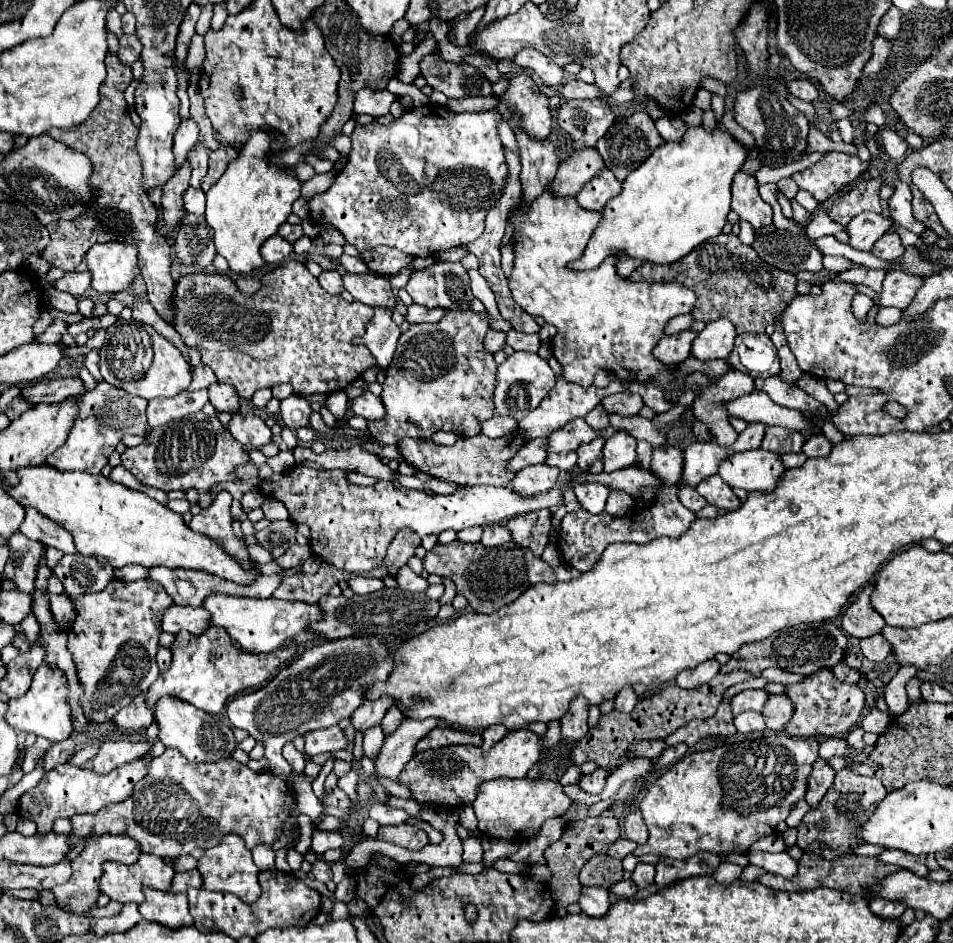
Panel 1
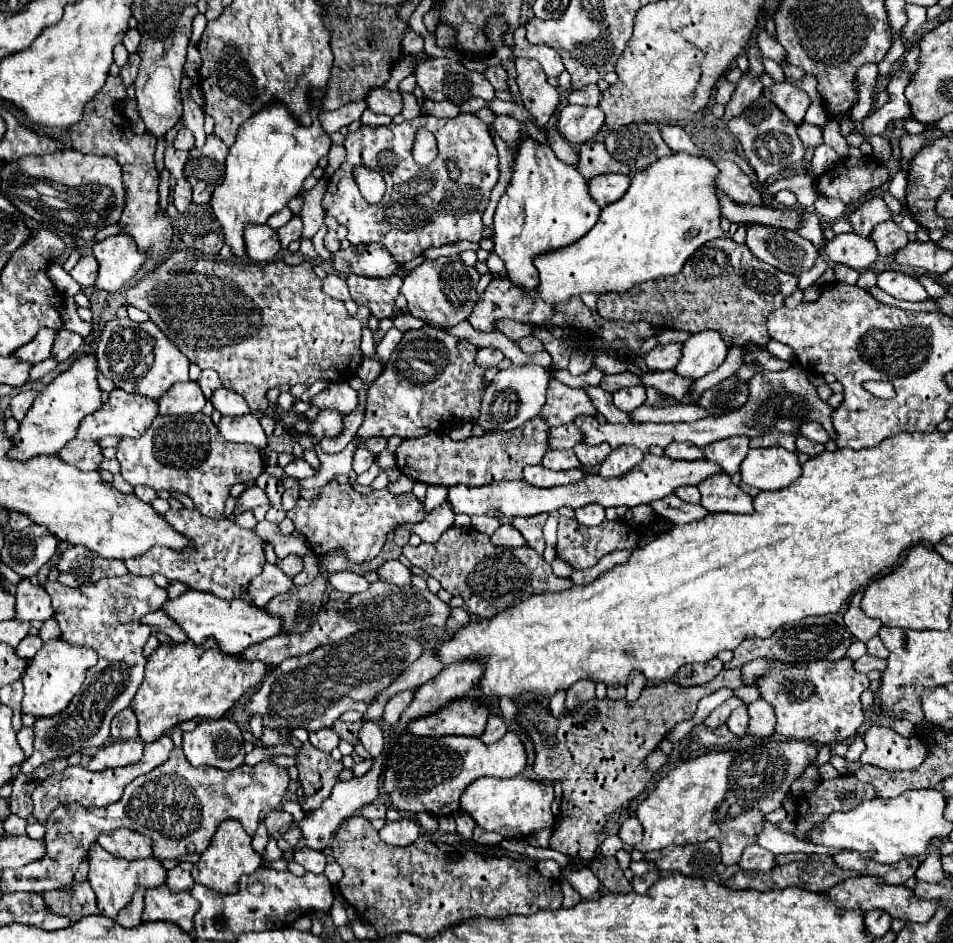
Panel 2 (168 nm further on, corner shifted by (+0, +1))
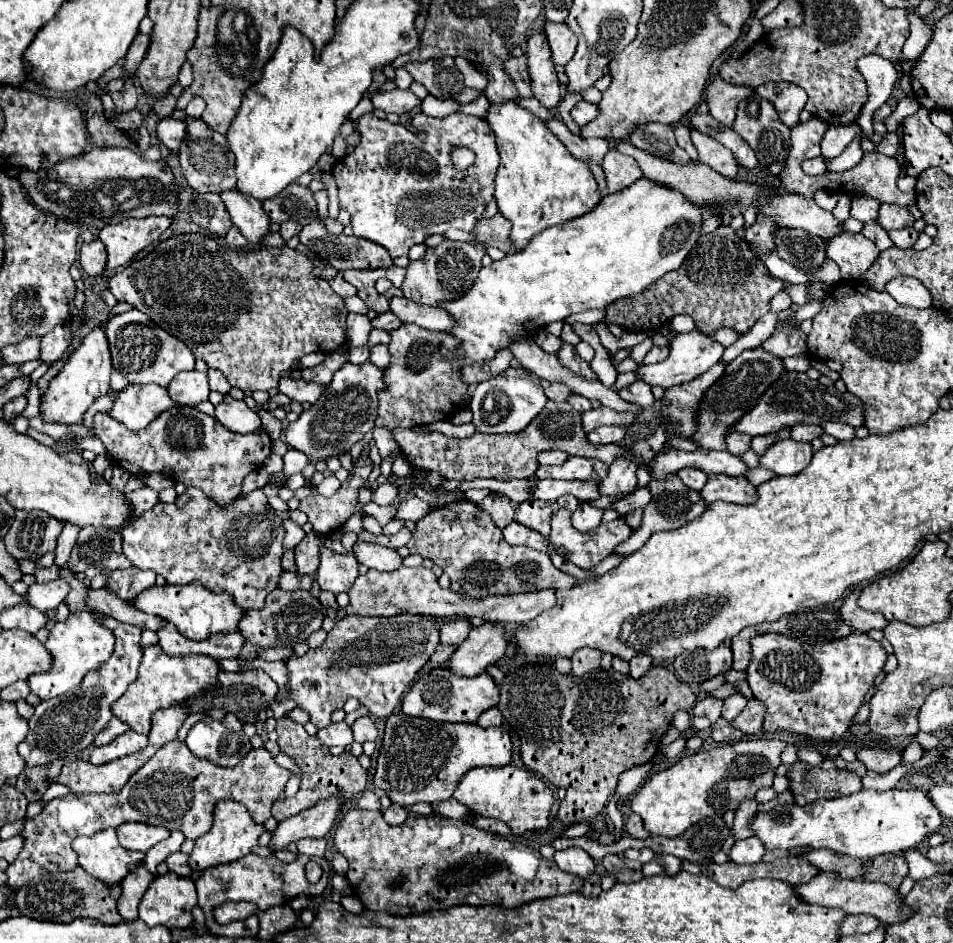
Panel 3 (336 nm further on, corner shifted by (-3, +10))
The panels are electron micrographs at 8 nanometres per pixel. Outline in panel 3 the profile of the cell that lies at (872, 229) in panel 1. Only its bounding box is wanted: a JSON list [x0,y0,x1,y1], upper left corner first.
[826,231,878,279]

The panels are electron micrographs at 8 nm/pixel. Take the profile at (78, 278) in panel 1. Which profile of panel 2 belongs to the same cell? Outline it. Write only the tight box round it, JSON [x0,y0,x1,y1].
[69,256,97,288]

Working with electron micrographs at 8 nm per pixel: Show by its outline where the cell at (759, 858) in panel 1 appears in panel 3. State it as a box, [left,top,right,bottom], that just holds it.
[730,837,766,865]

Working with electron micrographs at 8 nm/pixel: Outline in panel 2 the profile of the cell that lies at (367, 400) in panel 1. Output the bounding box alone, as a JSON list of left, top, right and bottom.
[311,382,357,414]

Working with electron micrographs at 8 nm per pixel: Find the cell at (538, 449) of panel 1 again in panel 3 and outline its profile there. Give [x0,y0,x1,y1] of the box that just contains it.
[582,407,636,433]

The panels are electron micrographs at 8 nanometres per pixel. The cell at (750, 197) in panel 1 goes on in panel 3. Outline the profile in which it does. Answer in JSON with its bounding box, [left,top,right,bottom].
[692,131,742,179]

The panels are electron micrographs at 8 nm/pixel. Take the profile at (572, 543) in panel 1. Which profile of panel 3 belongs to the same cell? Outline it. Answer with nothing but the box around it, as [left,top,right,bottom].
[550,509,632,569]

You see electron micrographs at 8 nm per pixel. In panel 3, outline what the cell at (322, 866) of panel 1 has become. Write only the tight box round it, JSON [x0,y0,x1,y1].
[298,839,326,857]

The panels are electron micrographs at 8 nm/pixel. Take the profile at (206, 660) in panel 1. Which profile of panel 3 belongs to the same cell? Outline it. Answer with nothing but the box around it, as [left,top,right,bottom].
[112,645,222,733]

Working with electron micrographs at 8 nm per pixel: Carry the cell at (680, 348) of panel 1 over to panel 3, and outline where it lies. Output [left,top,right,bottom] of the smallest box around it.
[644,345,670,365]

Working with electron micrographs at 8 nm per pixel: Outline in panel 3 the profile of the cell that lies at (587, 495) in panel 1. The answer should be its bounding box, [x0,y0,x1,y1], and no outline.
[572,503,604,531]

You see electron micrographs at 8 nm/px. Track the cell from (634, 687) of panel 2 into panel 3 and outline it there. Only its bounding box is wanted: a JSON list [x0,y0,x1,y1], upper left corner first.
[630,655,652,679]

